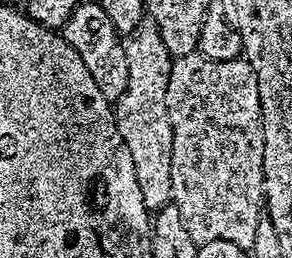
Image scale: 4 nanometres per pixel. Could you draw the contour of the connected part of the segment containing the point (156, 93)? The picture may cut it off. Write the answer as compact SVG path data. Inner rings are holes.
M147 17L140 22L136 31L127 36L124 53L128 72L126 73L126 89L122 93L122 97L115 100L114 103L116 128L130 153L134 177L138 179L138 189L141 190L144 206L149 212L155 213L172 197L172 130L168 120L166 85L168 84L168 74L172 68L173 56L168 54L166 45L162 45L162 39L154 21Z

